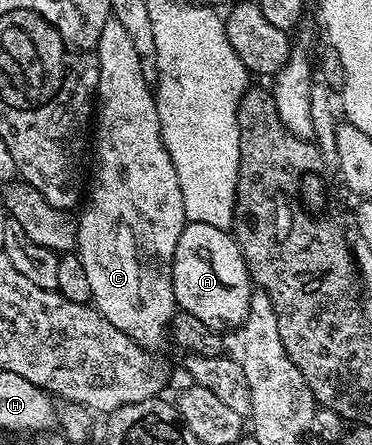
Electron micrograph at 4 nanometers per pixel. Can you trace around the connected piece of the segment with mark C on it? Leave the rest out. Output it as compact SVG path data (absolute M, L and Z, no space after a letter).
M113 20L106 22L100 32L98 41L98 92L96 95L96 124L102 127L98 135L98 154L102 157L102 171L93 179L94 191L89 191L88 201L85 203L86 211L82 218L77 219L78 223L78 244L76 255L83 264L84 271L87 272L88 283L91 285L91 296L93 305L124 336L128 336L137 346L141 346L147 352L155 352L162 345L167 345L170 333L170 322L176 313L176 303L174 301L174 281L172 280L172 268L174 267L174 253L176 244L180 240L180 232L186 227L186 213L184 212L184 196L180 196L180 180L176 180L176 168L168 156L168 152L162 143L162 125L158 119L158 103L155 91L151 83L144 80L144 72L140 72L140 56L136 56L136 48L132 44L132 39L128 36L128 31L123 25Z

